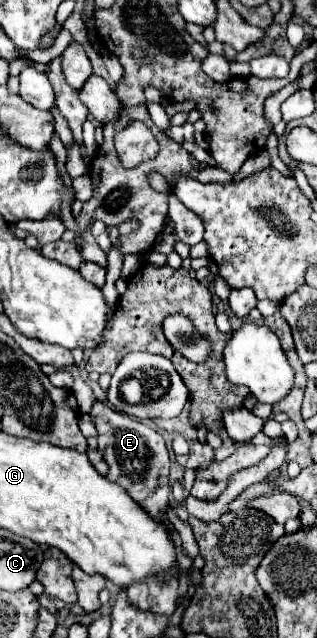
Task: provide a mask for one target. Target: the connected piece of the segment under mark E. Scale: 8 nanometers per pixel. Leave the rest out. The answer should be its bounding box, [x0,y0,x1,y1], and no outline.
[90,400,170,522]

